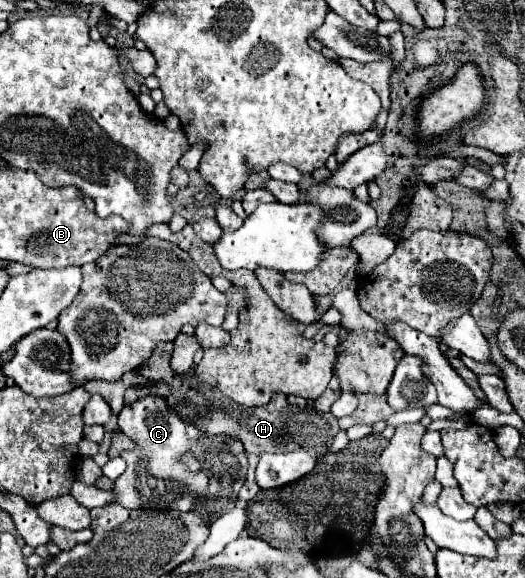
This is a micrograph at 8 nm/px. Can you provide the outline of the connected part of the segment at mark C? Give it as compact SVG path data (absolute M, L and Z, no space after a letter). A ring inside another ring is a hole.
M149 394L131 406L123 406L119 412L119 430L131 440L137 440L137 448L121 452L121 458L127 462L127 470L113 486L117 504L131 510L151 508L187 512L193 508L197 498L207 494L207 476L203 472L191 472L179 462L179 458L189 450L189 438L185 434L183 420L169 412L163 396ZM189 486L191 494L187 492Z

